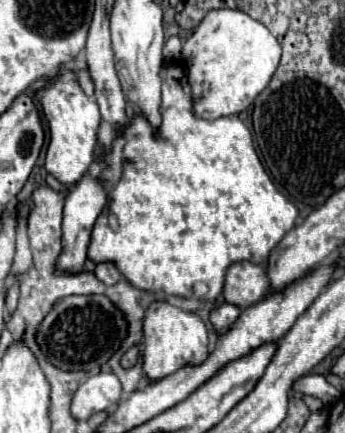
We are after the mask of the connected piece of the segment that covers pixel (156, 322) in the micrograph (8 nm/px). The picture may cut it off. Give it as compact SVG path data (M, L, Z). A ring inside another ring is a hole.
M165 301L153 303L145 313L145 347L143 347L143 371L147 381L159 381L185 365L199 365L209 357L209 335L203 321L195 313L187 313Z

